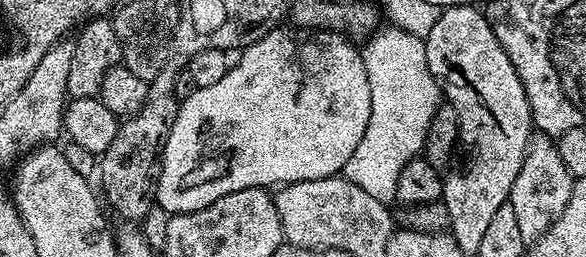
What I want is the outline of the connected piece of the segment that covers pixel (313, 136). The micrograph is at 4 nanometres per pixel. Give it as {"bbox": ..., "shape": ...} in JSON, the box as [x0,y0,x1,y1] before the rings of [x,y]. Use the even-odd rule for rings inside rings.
{"bbox":[156,29,372,215],"shape":[[[310,29],[289,30],[268,32],[263,39],[256,40],[238,60],[235,58],[231,62],[230,68],[226,70],[224,77],[220,77],[220,81],[216,81],[216,85],[191,90],[190,94],[179,102],[176,121],[168,133],[166,144],[162,147],[160,166],[156,171],[156,203],[170,215],[192,213],[196,209],[204,209],[212,205],[212,201],[220,201],[220,197],[228,193],[236,193],[245,187],[274,189],[287,183],[312,181],[336,175],[345,168],[352,153],[356,153],[356,145],[360,145],[364,137],[364,129],[368,129],[368,117],[372,113],[372,93],[368,85],[368,73],[362,60],[361,50],[339,31],[315,33]]]}

